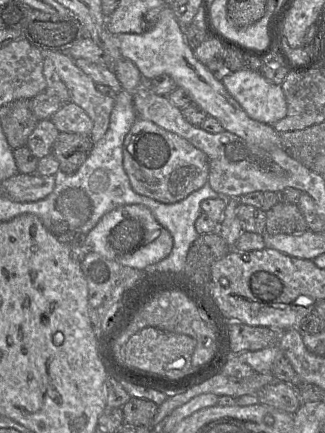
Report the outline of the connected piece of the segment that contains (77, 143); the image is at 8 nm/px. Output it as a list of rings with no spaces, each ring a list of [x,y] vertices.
[[[59,133],[52,154],[59,162],[60,174],[74,174],[87,159],[93,142],[88,135],[79,133]]]

